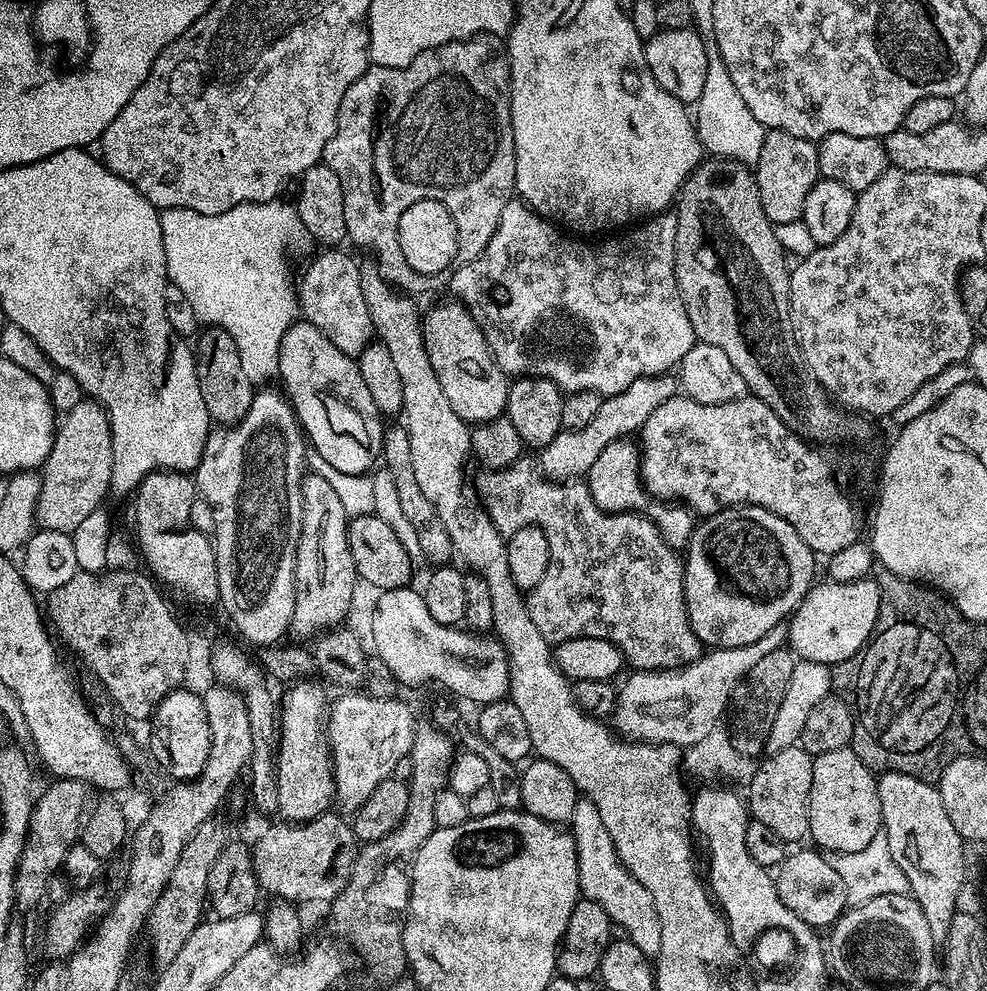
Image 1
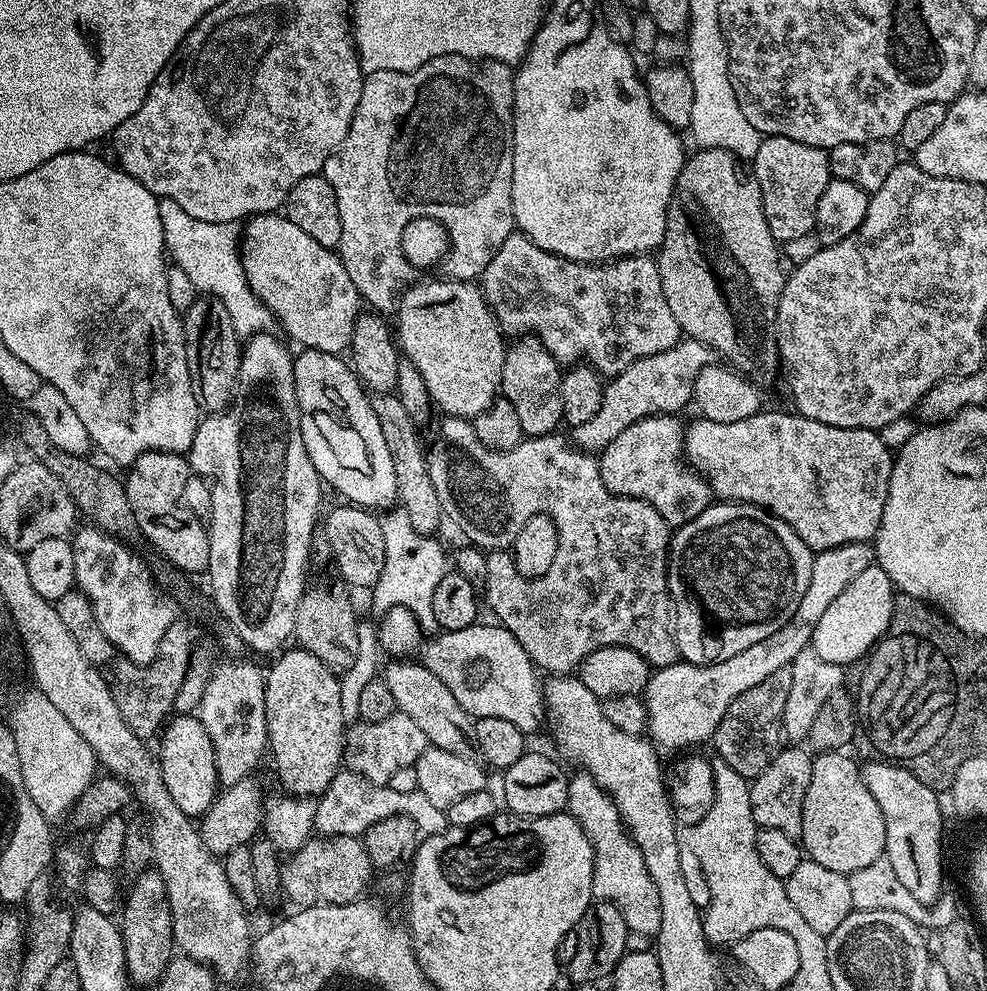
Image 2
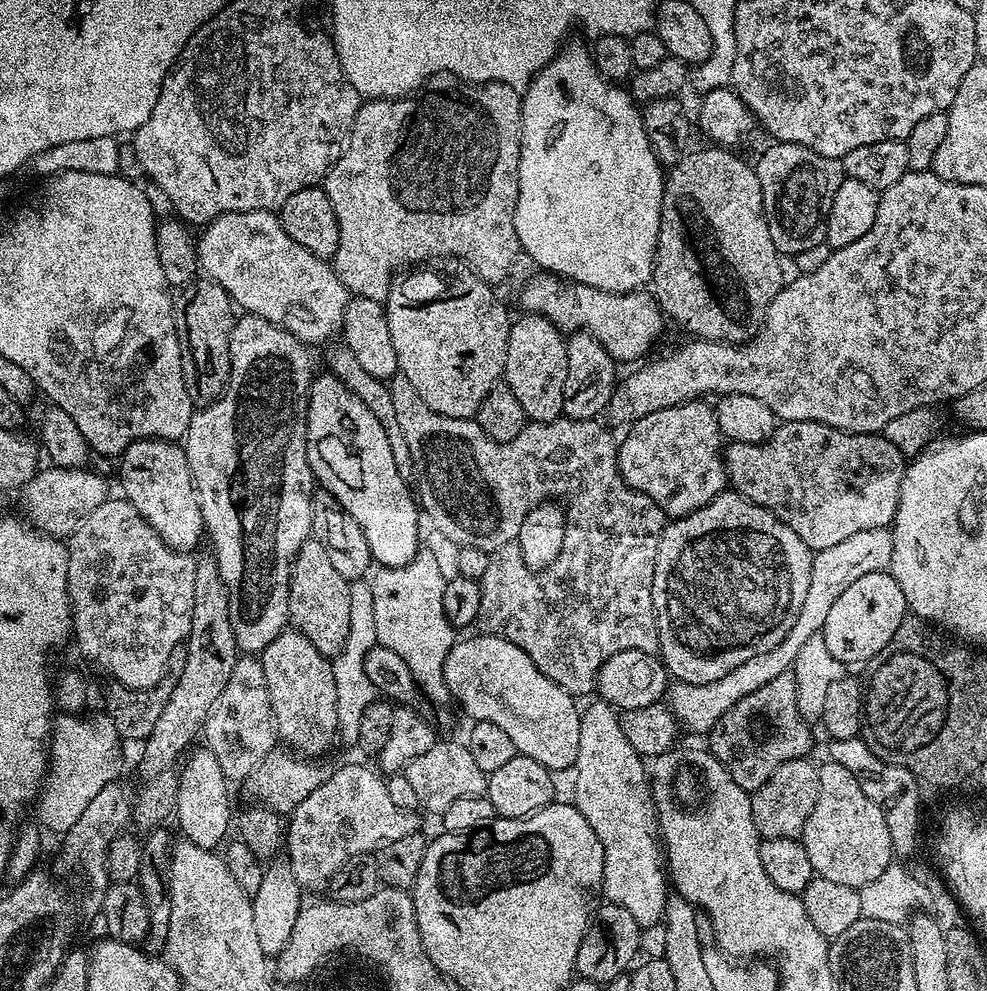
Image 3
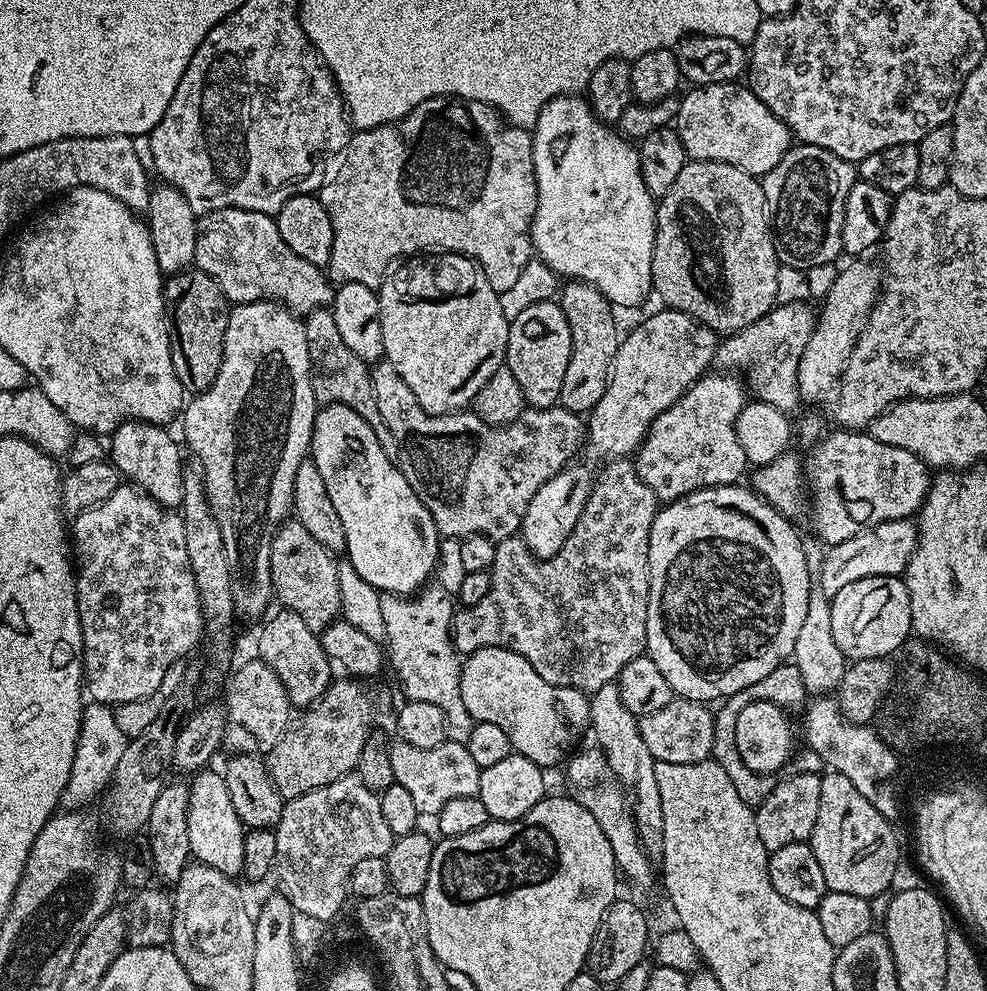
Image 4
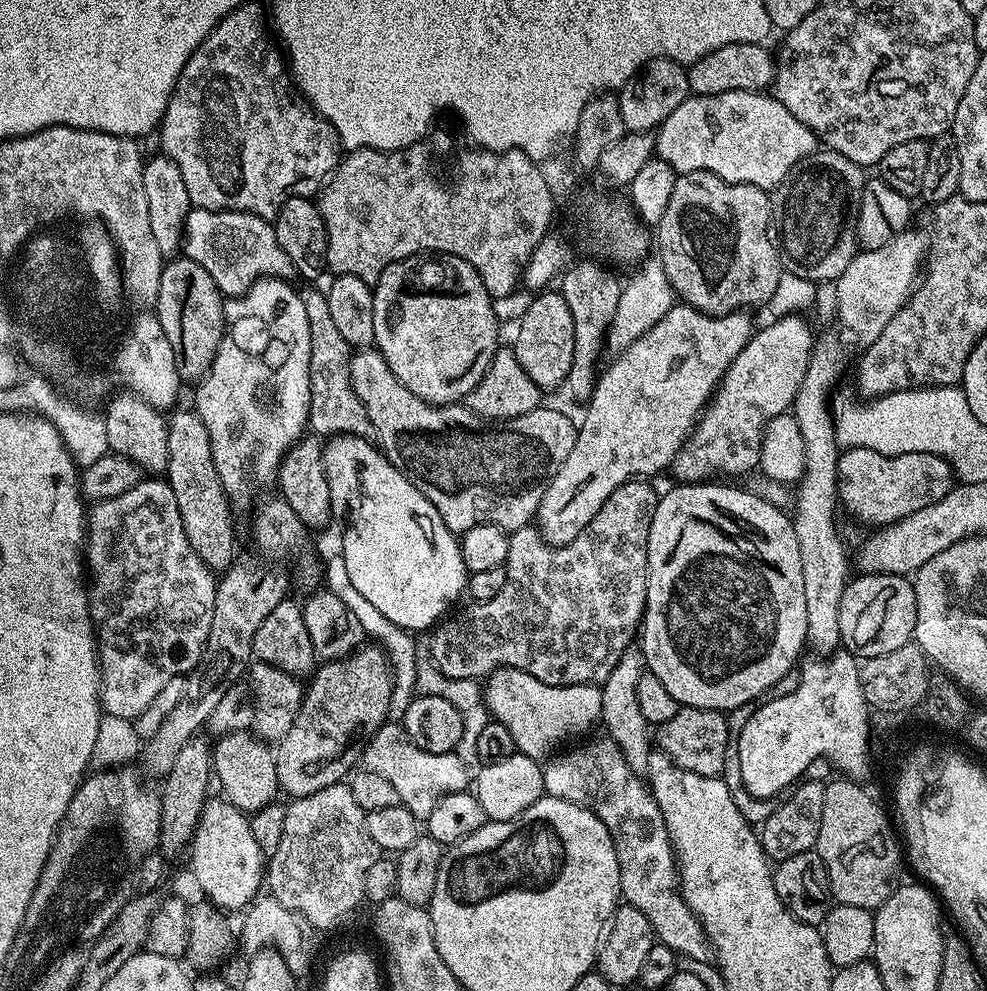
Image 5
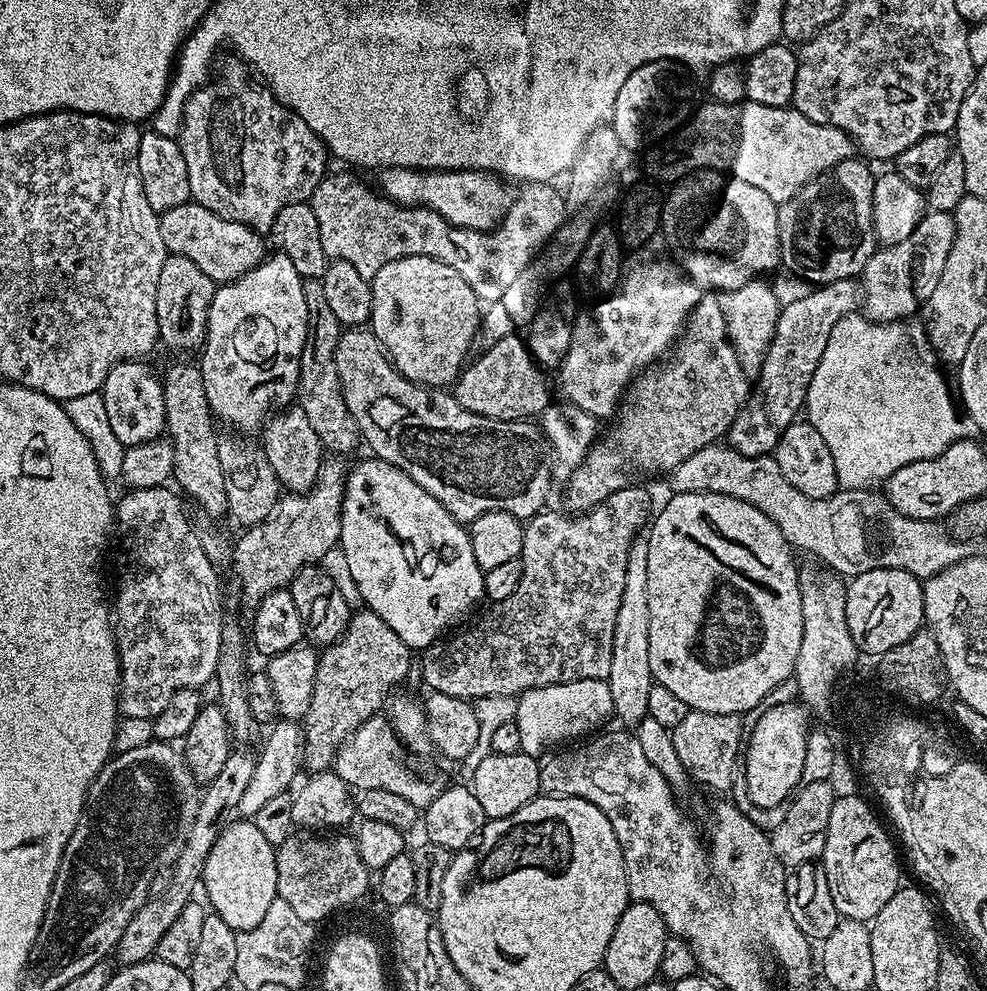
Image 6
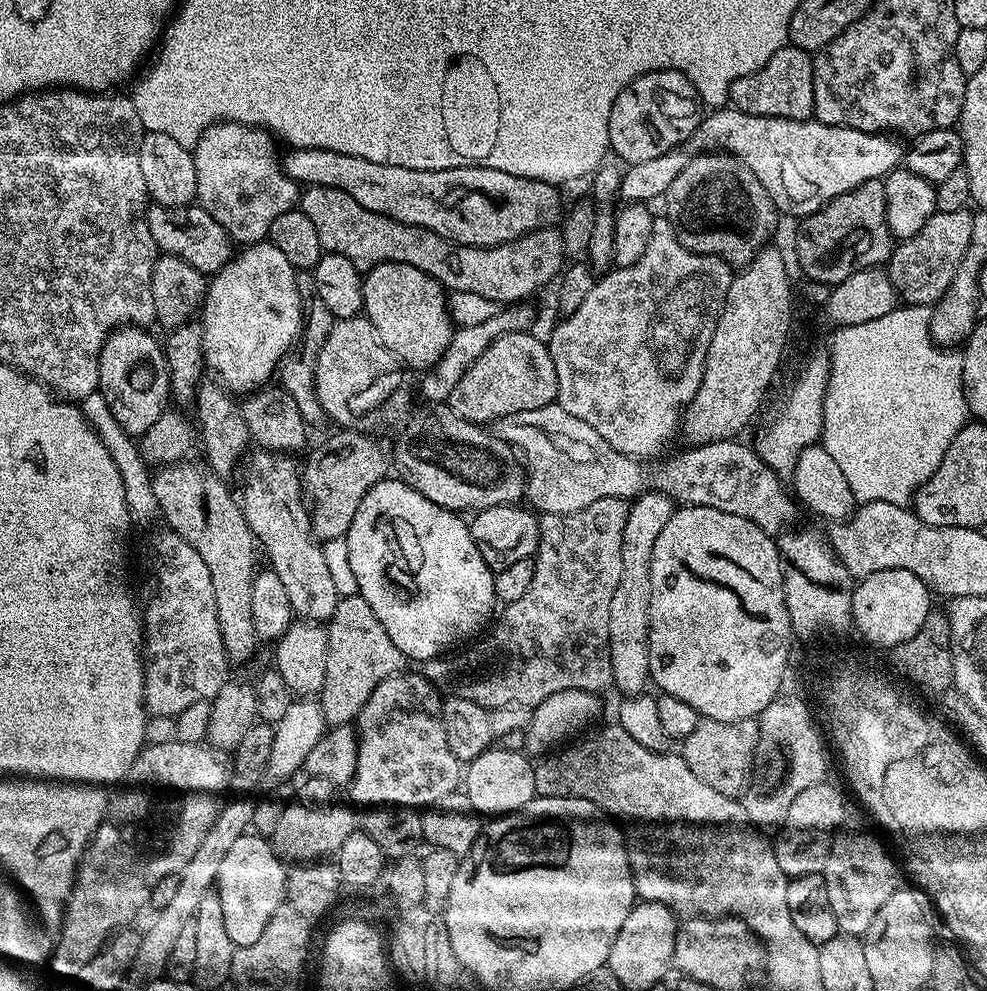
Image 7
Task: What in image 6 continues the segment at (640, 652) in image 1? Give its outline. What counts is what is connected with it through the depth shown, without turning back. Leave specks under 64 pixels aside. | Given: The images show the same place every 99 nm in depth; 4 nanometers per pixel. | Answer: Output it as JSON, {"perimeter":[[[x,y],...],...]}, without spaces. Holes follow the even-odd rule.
{"perimeter":[[[363,327],[348,328],[341,331],[338,338],[338,346],[334,354],[334,362],[338,366],[338,378],[340,379],[340,389],[344,395],[346,406],[350,410],[350,414],[354,418],[354,422],[360,427],[360,434],[365,445],[372,447],[371,455],[373,457],[390,462],[394,466],[398,466],[398,470],[402,470],[414,482],[418,482],[418,486],[422,486],[422,490],[426,490],[426,494],[430,494],[438,502],[442,502],[445,510],[461,522],[471,522],[479,518],[482,514],[488,512],[488,498],[496,504],[498,496],[518,496],[518,488],[534,488],[538,480],[546,478],[546,470],[544,467],[550,463],[550,449],[547,440],[544,439],[543,432],[531,419],[526,420],[491,420],[485,416],[474,414],[470,410],[466,410],[456,401],[455,395],[449,394],[447,391],[439,388],[427,389],[421,385],[413,384],[407,380],[405,376],[388,358],[388,353],[378,342],[378,338]],[[629,486],[618,490],[614,494],[610,494],[610,498],[606,498],[598,507],[591,508],[589,512],[580,515],[565,514],[563,511],[560,511],[560,513],[541,510],[536,515],[531,516],[524,524],[524,533],[522,534],[522,550],[519,559],[522,566],[522,579],[518,581],[518,590],[514,590],[514,594],[510,594],[510,598],[495,601],[491,605],[492,609],[485,616],[478,617],[469,628],[445,635],[443,639],[421,653],[421,681],[427,685],[426,688],[429,691],[449,694],[450,697],[462,697],[470,702],[494,695],[516,698],[519,697],[521,692],[528,692],[530,689],[545,688],[546,686],[565,684],[575,680],[607,680],[610,674],[610,650],[614,642],[614,622],[618,622],[618,606],[622,606],[622,590],[626,587],[628,551],[632,545],[632,537],[649,523],[650,513],[653,511],[651,494],[644,488],[636,487]]]}

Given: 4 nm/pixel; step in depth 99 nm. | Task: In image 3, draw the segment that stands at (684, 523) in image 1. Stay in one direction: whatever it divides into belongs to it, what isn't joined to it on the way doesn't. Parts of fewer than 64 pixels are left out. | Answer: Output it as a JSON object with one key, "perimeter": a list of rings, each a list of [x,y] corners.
{"perimeter":[[[699,399],[670,406],[666,410],[654,410],[654,414],[646,414],[646,418],[635,421],[625,432],[628,433],[625,434],[624,440],[622,436],[616,449],[618,470],[625,482],[634,490],[646,494],[650,502],[654,502],[664,511],[665,517],[688,516],[694,510],[718,498],[721,492],[729,487],[720,427],[711,403],[708,404],[703,399]]]}

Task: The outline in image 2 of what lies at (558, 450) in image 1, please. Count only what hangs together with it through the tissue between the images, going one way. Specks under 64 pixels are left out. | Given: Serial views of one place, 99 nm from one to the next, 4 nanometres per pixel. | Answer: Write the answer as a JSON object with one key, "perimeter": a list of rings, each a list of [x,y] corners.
{"perimeter":[[[682,338],[670,350],[662,350],[658,354],[638,358],[638,362],[630,362],[626,370],[605,383],[602,406],[598,406],[594,418],[571,429],[572,443],[589,454],[599,454],[606,446],[610,446],[610,442],[614,442],[614,438],[618,438],[618,434],[622,434],[622,430],[634,426],[634,422],[647,416],[679,413],[679,408],[686,407],[692,400],[698,374],[713,360],[712,349],[697,340]]]}

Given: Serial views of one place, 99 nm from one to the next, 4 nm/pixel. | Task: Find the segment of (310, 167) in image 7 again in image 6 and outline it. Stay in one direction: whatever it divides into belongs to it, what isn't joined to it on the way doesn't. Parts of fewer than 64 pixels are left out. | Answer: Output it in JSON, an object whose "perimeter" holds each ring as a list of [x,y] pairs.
{"perimeter":[[[381,168],[379,191],[388,199],[401,204],[404,208],[428,208],[437,212],[446,222],[459,228],[474,230],[475,232],[491,232],[500,223],[505,214],[510,210],[513,189],[508,189],[503,179],[495,172],[479,172],[473,168],[459,170],[421,170],[418,168]]]}

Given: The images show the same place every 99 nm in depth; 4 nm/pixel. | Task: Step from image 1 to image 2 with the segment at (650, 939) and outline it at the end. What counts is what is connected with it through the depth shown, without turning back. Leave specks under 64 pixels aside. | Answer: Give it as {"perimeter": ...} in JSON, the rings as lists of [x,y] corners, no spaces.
{"perimeter":[[[583,770],[577,771],[577,773],[577,776],[573,775],[568,781],[568,806],[566,811],[569,816],[575,818],[578,822],[578,826],[582,826],[582,830],[586,834],[586,838],[592,847],[592,853],[594,854],[594,882],[592,883],[592,895],[596,900],[605,900],[614,906],[618,906],[618,914],[622,914],[622,918],[626,918],[626,926],[633,933],[641,932],[642,935],[648,936],[648,938],[655,938],[658,934],[658,930],[662,926],[662,901],[658,898],[658,886],[654,886],[654,878],[650,878],[650,870],[646,870],[646,862],[642,858],[642,850],[638,850],[638,846],[632,841],[632,835],[628,833],[628,829],[624,826],[624,819],[618,814],[618,806],[614,806],[614,802],[604,793],[602,786],[598,786],[598,782],[590,773]]]}

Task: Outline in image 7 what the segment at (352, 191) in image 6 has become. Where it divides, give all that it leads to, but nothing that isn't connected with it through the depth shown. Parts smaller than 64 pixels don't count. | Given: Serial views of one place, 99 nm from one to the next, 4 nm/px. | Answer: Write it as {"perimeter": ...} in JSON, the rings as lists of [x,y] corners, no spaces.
{"perimeter":[[[317,184],[307,185],[300,193],[298,207],[301,212],[306,214],[306,218],[310,218],[310,222],[314,225],[314,231],[318,233],[318,242],[322,242],[325,253],[337,252],[346,258],[350,258],[350,262],[354,262],[354,266],[361,270],[373,268],[375,264],[405,264],[406,266],[414,266],[418,270],[422,270],[428,276],[433,276],[439,284],[443,284],[445,289],[452,292],[469,292],[470,294],[478,294],[482,298],[491,300],[497,306],[507,306],[517,302],[525,301],[528,296],[532,295],[538,288],[544,288],[552,279],[555,281],[561,275],[562,269],[566,264],[566,255],[563,248],[563,234],[559,227],[539,228],[533,232],[527,232],[524,236],[519,236],[517,240],[511,240],[505,244],[500,244],[497,248],[475,248],[469,244],[455,244],[452,240],[442,238],[438,234],[434,234],[428,228],[419,228],[413,224],[403,224],[394,218],[386,218],[382,214],[374,214],[374,210],[366,210],[366,206],[358,206],[358,202],[354,202],[354,198],[350,198],[350,194],[346,194],[337,188],[330,186],[318,186]]]}

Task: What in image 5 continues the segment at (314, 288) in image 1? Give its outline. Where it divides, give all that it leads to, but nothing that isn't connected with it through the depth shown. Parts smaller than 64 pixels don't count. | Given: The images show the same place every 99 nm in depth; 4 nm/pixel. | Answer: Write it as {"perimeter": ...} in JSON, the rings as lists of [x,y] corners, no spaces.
{"perimeter":[[[193,208],[184,220],[182,252],[187,259],[198,262],[228,298],[243,296],[255,280],[296,276],[296,268],[290,258],[286,258],[286,250],[278,246],[275,227],[265,217],[249,212],[211,212]]]}

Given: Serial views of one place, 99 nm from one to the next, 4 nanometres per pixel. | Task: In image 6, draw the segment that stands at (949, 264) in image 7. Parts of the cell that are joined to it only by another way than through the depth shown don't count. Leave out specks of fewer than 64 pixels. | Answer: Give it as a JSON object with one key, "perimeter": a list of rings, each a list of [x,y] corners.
{"perimeter":[[[928,210],[918,226],[914,226],[914,234],[910,234],[910,238],[877,247],[862,273],[863,315],[876,324],[904,322],[907,316],[915,317],[926,298],[934,294],[938,278],[942,278],[942,269],[950,256],[955,233],[956,223],[952,220],[952,213]]]}

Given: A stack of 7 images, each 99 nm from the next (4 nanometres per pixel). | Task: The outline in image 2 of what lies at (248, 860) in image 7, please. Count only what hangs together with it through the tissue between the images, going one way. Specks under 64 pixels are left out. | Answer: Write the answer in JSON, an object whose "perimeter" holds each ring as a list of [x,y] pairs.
{"perimeter":[[[176,714],[165,723],[159,740],[160,777],[166,790],[170,790],[170,798],[174,798],[182,814],[203,817],[208,807],[216,801],[218,791],[214,746],[210,742],[210,734],[206,734],[206,726],[202,726],[199,715]]]}

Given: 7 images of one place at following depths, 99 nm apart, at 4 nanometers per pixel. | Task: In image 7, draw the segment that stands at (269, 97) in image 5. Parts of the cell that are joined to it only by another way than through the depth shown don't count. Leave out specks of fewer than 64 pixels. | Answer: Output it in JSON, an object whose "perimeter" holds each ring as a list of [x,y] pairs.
{"perimeter":[[[226,120],[211,124],[211,126],[200,135],[195,149],[192,152],[192,157],[194,158],[194,174],[196,175],[196,200],[198,201],[199,207],[204,208],[206,214],[210,214],[210,218],[214,218],[214,222],[218,222],[218,226],[225,228],[226,231],[228,231],[229,237],[231,237],[237,245],[247,246],[267,241],[268,231],[270,230],[270,225],[274,222],[274,218],[278,218],[278,214],[289,212],[291,208],[297,207],[300,199],[300,193],[302,191],[301,185],[297,184],[295,180],[291,180],[287,172],[284,171],[284,166],[278,152],[276,156],[275,143],[277,144],[277,141],[274,139],[273,133],[265,129],[254,128],[250,124],[235,124],[234,122]]]}

